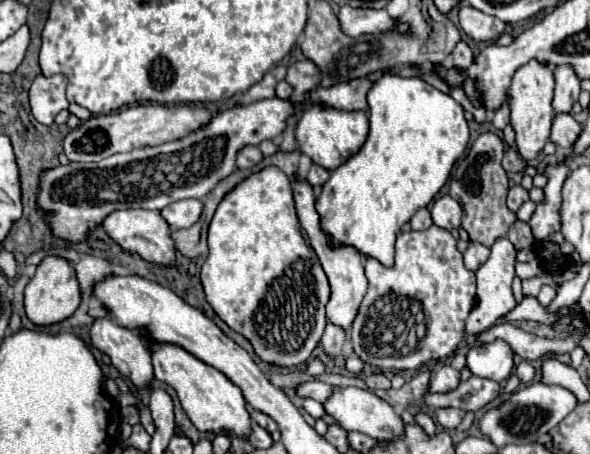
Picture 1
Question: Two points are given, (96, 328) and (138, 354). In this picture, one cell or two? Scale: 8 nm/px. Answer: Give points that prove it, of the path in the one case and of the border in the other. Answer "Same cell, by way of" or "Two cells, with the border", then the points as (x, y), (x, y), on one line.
Same cell, by way of (101, 342), (125, 350)

